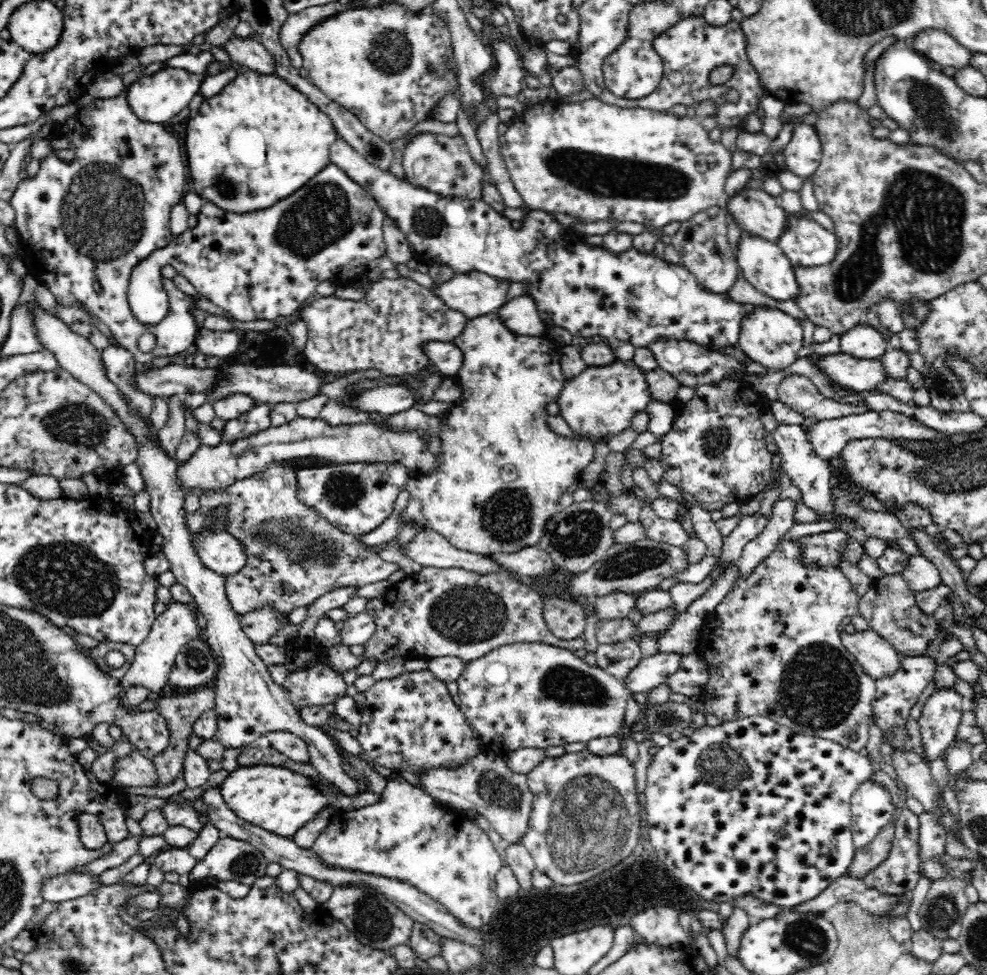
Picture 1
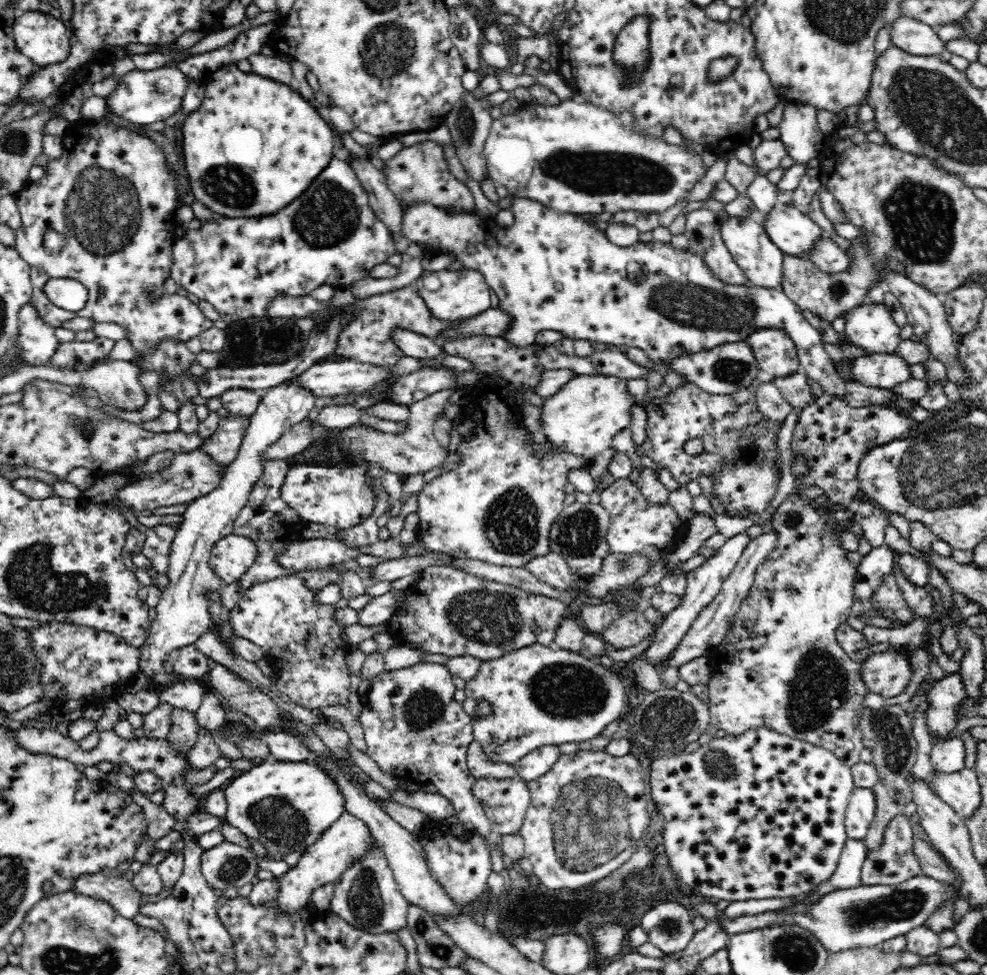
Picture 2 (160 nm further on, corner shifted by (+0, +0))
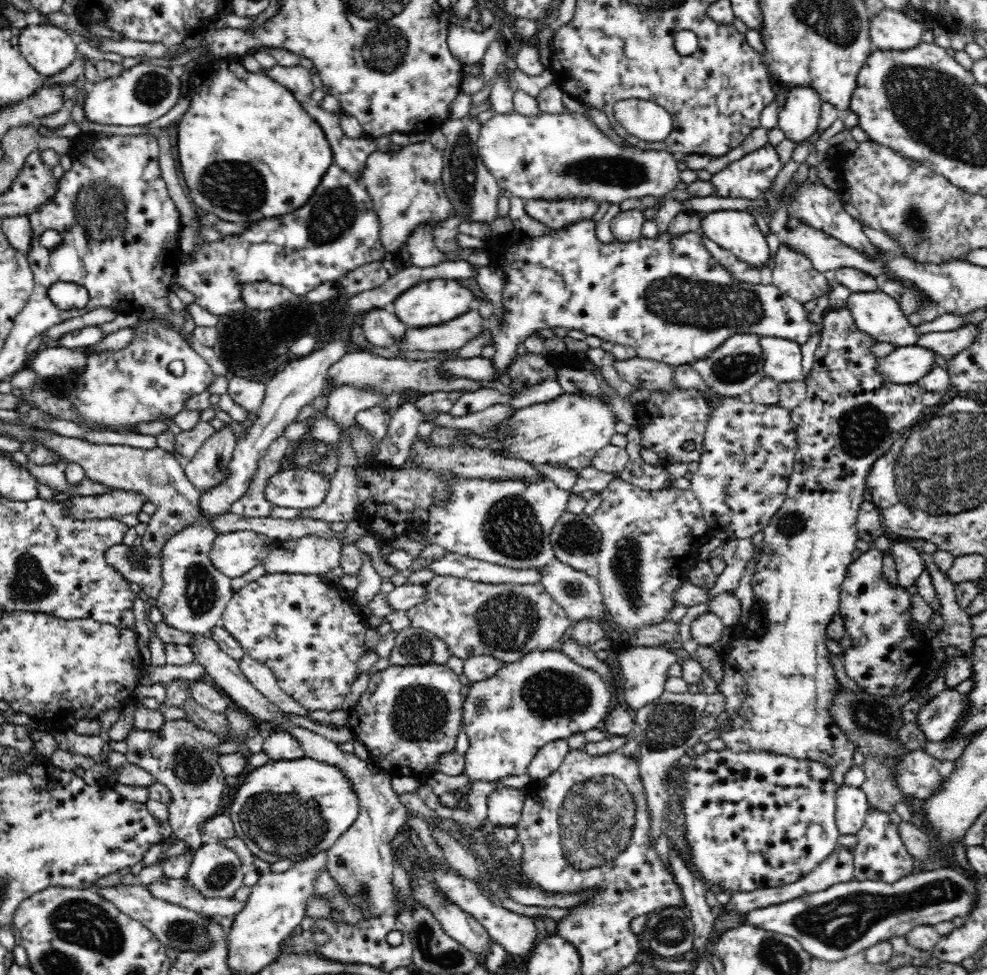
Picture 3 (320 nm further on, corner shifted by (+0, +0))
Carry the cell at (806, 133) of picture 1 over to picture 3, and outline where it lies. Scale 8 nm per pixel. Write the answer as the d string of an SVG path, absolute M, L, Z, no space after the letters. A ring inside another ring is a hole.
M785 86L785 92L782 93L775 102L778 105L779 124L778 129L784 131L786 138L794 142L802 142L812 138L812 135L819 129L819 117L821 114L820 93L816 92L814 88L808 86Z

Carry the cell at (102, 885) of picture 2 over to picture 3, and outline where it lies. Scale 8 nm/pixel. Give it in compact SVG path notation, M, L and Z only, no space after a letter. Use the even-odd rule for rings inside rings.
M138 882L133 885L114 885L109 888L96 889L96 891L102 898L115 904L118 910L121 910L130 918L141 922L166 948L174 948L180 953L186 951L201 953L213 947L213 942L211 942L211 938L207 934L209 924L212 921L216 921L216 923L221 921L223 927L227 929L227 924L231 920L230 918L225 919L220 916L202 915L202 913L196 910L163 901L154 897L146 887L142 887Z

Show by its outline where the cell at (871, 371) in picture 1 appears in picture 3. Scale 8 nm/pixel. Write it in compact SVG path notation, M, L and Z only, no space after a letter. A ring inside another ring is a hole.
M923 346L896 347L885 357L880 357L877 369L892 382L910 384L919 382L936 368L936 352Z

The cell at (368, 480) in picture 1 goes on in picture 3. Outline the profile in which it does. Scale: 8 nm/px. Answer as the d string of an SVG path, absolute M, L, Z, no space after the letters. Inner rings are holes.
M282 469L266 480L264 497L272 506L300 510L318 506L324 500L328 488L328 479L316 471Z

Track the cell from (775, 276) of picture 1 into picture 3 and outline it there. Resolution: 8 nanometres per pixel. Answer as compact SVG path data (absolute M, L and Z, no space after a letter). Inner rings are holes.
M714 210L701 216L700 231L740 260L761 268L770 252L754 218L742 210Z

